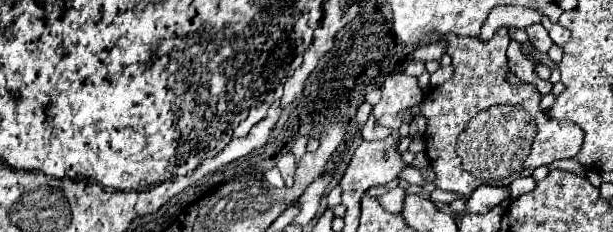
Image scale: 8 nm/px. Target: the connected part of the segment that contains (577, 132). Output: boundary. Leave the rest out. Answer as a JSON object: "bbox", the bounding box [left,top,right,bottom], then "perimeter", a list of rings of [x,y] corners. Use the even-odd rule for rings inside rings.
{"bbox":[421,26,583,194],"perimeter":[[[501,26],[491,40],[482,42],[475,37],[459,37],[449,34],[439,36],[449,48],[451,66],[455,68],[453,76],[427,92],[421,102],[421,116],[427,120],[425,128],[425,152],[431,160],[431,166],[437,174],[437,188],[457,194],[471,194],[477,186],[509,186],[515,178],[531,176],[537,166],[551,164],[561,158],[573,158],[583,144],[583,132],[573,122],[557,122],[551,120],[541,108],[541,94],[535,84],[519,84],[513,86],[507,82],[509,66],[507,66],[507,48],[511,41],[508,28]]]}

